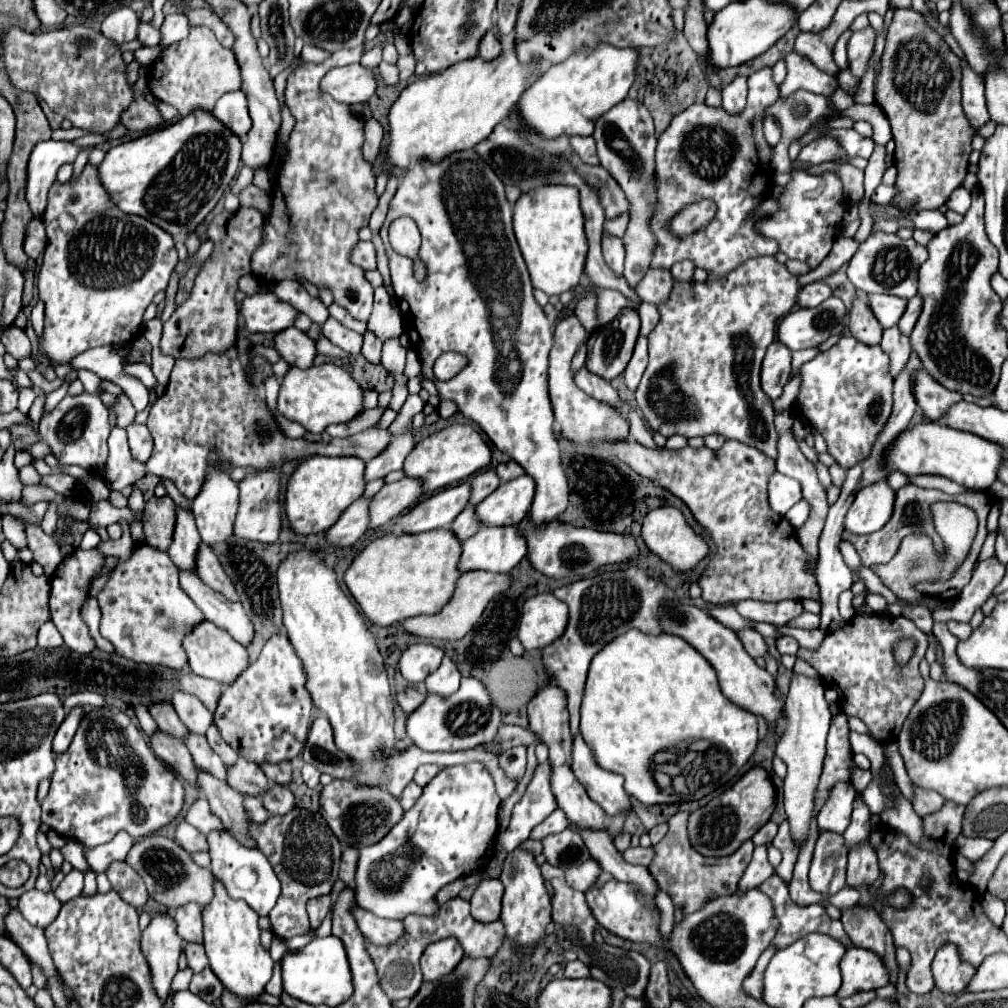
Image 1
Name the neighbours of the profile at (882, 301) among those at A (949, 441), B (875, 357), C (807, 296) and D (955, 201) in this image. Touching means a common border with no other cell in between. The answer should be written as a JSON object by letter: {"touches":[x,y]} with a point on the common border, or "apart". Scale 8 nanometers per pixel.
{"A":"apart","B":"apart","C":"apart","D":"apart"}

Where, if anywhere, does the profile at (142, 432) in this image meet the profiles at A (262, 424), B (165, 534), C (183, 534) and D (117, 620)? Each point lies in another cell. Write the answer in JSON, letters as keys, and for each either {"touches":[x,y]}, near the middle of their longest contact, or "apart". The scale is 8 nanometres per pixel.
{"A":{"touches":[152,441]},"B":"apart","C":"apart","D":"apart"}

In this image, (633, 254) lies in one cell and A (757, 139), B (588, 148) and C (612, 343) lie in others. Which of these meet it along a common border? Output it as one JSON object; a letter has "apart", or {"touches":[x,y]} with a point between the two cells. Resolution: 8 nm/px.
{"A":{"touches":[653,203]},"B":{"touches":[596,149]},"C":"apart"}

